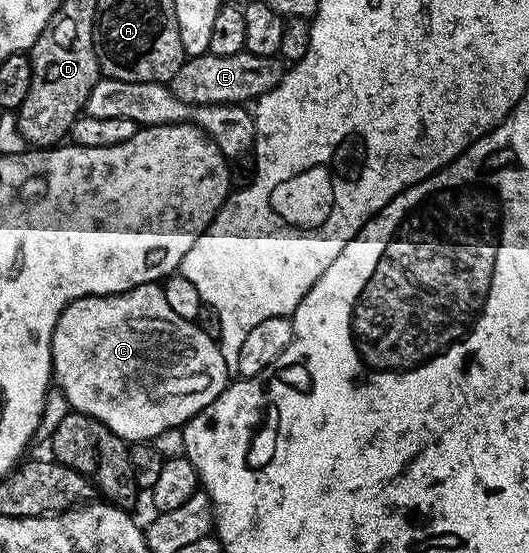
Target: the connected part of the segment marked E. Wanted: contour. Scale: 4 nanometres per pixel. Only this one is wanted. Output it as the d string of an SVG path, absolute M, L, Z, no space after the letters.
M246 51L237 55L213 55L205 52L200 57L187 57L177 75L173 75L169 88L177 95L177 99L181 99L188 107L243 105L254 102L273 87L277 87L284 72L284 62L278 56L262 57Z

